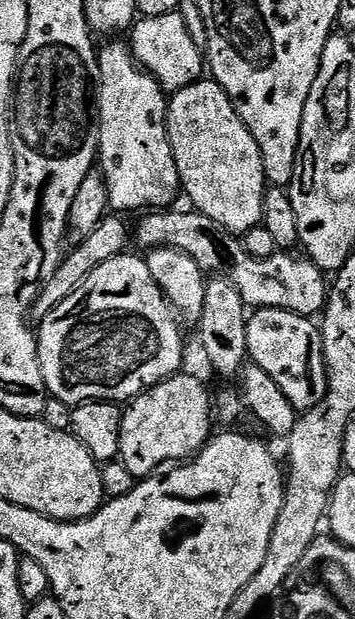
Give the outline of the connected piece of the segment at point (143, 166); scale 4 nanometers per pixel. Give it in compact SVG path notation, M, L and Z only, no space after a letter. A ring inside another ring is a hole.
M108 40L105 46L99 47L96 55L96 76L94 82L94 114L98 119L98 170L103 175L105 188L108 190L108 205L113 211L124 212L120 210L140 210L147 211L149 208L168 208L173 205L172 202L176 198L176 193L181 193L180 177L178 176L178 168L174 164L174 152L170 148L170 140L168 139L168 98L166 91L139 62L136 61L132 54L129 43L116 42L120 40Z

